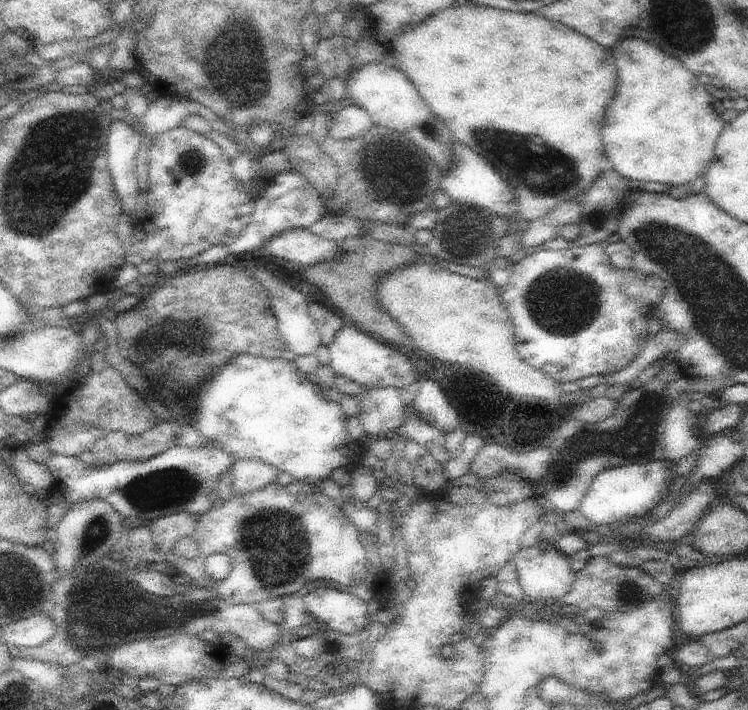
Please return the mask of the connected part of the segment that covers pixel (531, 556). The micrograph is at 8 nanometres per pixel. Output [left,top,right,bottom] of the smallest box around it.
[513,542,575,604]

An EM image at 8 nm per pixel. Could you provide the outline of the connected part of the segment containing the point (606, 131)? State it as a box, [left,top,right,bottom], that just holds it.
[601,38,727,188]

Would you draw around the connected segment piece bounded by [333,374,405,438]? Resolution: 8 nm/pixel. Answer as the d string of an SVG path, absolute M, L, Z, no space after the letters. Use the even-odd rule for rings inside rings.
M335 374L333 382L339 394L357 396L359 400L359 420L367 436L383 438L387 432L403 432L405 426L405 404L401 400L401 390L397 388L373 388L365 390L355 380Z

